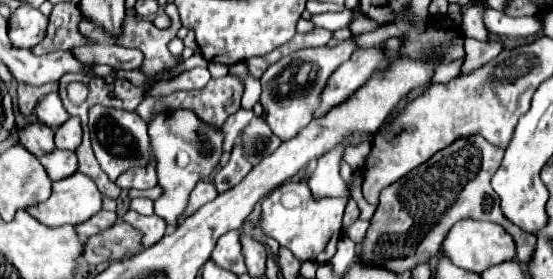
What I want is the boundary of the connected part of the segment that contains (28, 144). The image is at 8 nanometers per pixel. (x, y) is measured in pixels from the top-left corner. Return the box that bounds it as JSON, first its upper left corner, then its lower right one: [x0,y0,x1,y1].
[18,120,56,158]

